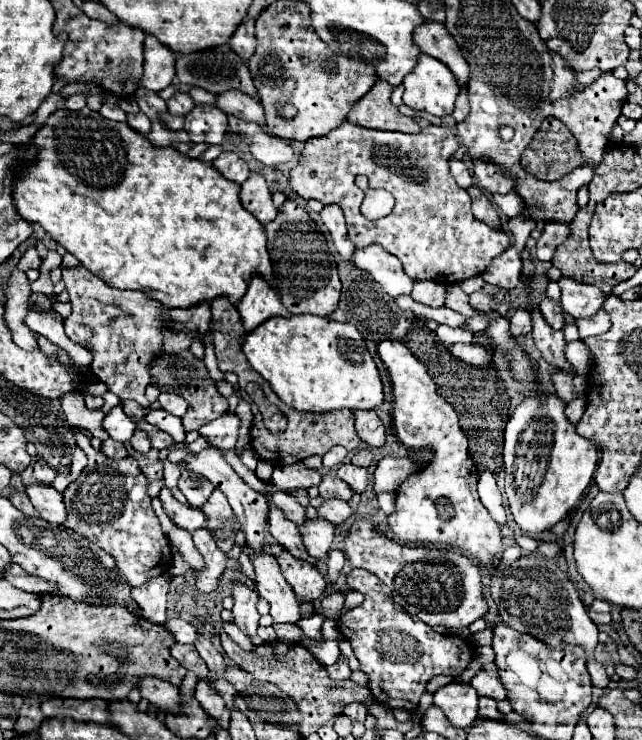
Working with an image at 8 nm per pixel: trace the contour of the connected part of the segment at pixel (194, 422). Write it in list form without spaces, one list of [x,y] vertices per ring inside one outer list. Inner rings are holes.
[[[205,383],[199,385],[199,391],[189,393],[185,399],[189,399],[189,409],[183,415],[185,431],[201,429],[201,425],[221,417],[229,409],[227,401],[217,393],[217,389],[215,387],[207,389]]]

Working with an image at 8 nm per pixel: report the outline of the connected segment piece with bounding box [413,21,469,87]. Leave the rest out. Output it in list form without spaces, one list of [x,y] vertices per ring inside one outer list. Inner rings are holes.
[[[425,21],[425,23],[417,25],[417,29],[413,33],[413,39],[415,39],[415,45],[419,45],[421,53],[427,53],[427,55],[443,61],[453,71],[453,75],[457,77],[459,85],[461,87],[467,85],[469,65],[463,59],[461,49],[453,41],[453,37],[449,37],[449,33],[447,33],[443,23]]]

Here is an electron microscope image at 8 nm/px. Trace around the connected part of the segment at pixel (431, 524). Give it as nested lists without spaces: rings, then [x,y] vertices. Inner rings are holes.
[[[381,341],[379,343],[379,357],[389,369],[389,377],[393,383],[393,427],[397,439],[405,447],[433,447],[435,457],[433,461],[419,473],[411,475],[397,487],[397,513],[389,515],[389,527],[395,535],[395,539],[403,545],[411,547],[421,547],[421,545],[447,545],[447,547],[457,547],[461,553],[471,555],[473,561],[479,561],[481,565],[491,565],[497,561],[503,551],[503,535],[501,535],[501,525],[491,517],[491,513],[485,509],[485,505],[479,501],[477,495],[477,467],[467,451],[467,437],[459,425],[457,413],[453,407],[439,395],[437,385],[433,383],[431,375],[427,373],[425,365],[405,347],[403,341]],[[441,509],[447,509],[447,515],[441,515]]]

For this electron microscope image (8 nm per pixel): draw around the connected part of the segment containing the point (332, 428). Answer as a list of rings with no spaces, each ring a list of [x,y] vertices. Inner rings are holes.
[[[257,379],[257,381],[261,383],[265,397],[271,403],[275,403],[289,419],[287,429],[279,431],[279,433],[271,433],[269,441],[251,441],[253,449],[257,451],[257,455],[261,459],[267,459],[267,461],[275,463],[277,467],[283,467],[283,465],[297,463],[297,461],[311,457],[311,455],[325,455],[333,445],[343,445],[347,451],[361,447],[361,439],[357,437],[357,431],[353,427],[353,413],[349,409],[343,409],[343,411],[339,409],[337,413],[297,413],[297,409],[293,409],[291,405],[285,405],[279,399],[268,382],[263,379]]]

